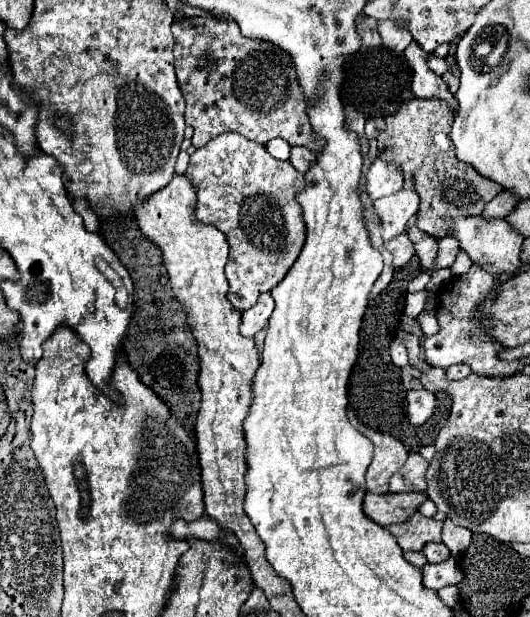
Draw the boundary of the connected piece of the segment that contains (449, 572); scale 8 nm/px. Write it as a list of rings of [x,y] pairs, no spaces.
[[[454,557],[446,559],[442,563],[436,563],[436,565],[426,563],[422,567],[422,583],[424,583],[424,587],[434,589],[434,591],[448,587],[448,585],[456,585],[460,579],[462,579],[462,571]]]

